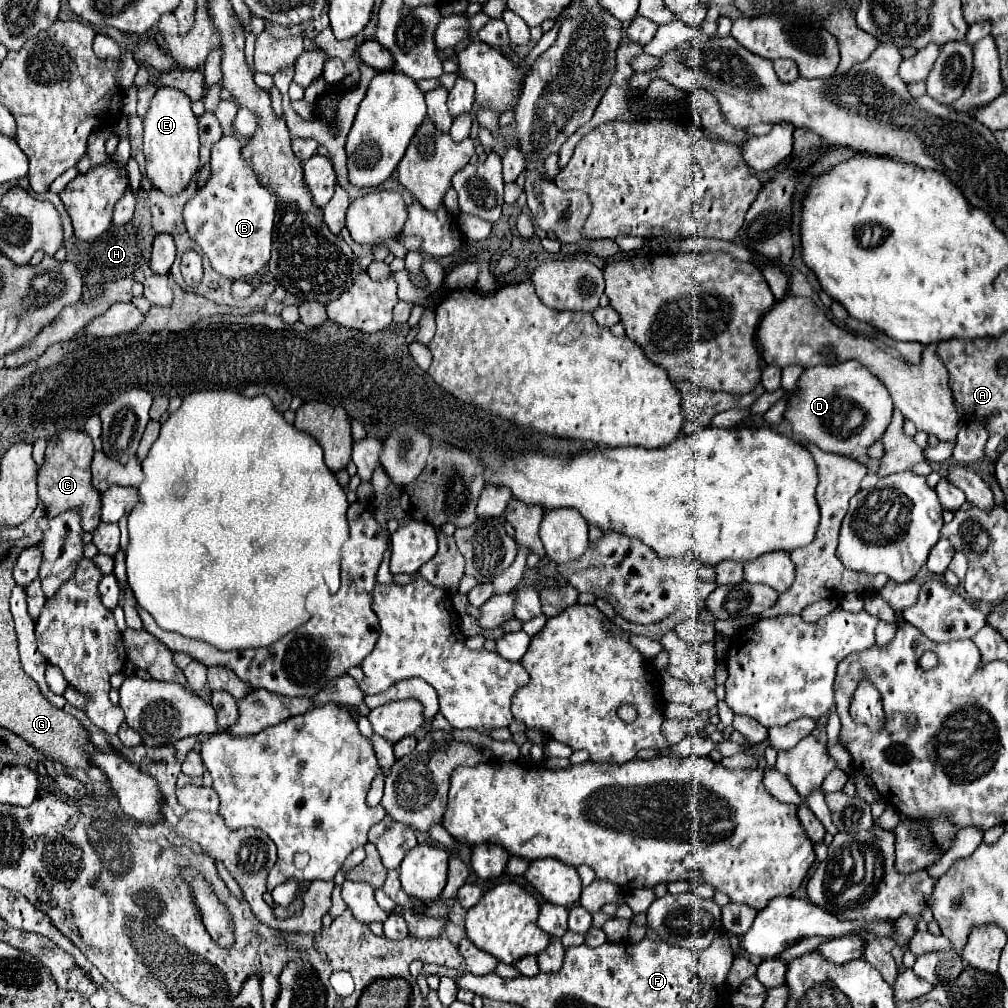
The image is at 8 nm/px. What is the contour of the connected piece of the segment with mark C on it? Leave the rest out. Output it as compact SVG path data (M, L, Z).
M62 431L56 439L48 441L44 463L38 467L38 499L46 507L48 517L56 517L62 509L76 509L80 513L80 525L92 533L100 523L100 493L92 485L92 463L94 447L92 439L84 431Z

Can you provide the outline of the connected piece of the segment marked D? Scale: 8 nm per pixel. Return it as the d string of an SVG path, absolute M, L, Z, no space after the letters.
M858 361L840 365L816 365L804 369L796 381L794 397L788 399L784 419L790 423L792 435L800 435L836 455L854 455L856 449L868 449L880 439L892 419L892 397L886 385Z

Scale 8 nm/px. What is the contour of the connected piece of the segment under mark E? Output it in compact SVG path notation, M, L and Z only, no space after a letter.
M156 87L156 93L144 115L144 157L146 175L156 189L166 195L176 195L186 189L188 181L200 169L198 161L198 119L192 113L192 101L172 87Z

